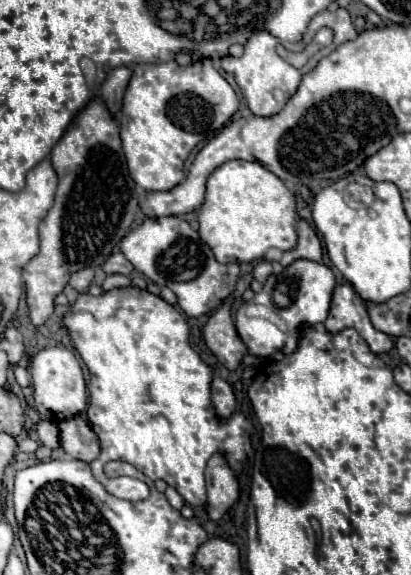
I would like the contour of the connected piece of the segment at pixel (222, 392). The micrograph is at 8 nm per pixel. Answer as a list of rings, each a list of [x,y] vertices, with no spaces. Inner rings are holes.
[[[220,377],[212,379],[212,405],[218,417],[230,417],[236,407],[236,399],[230,385]]]

